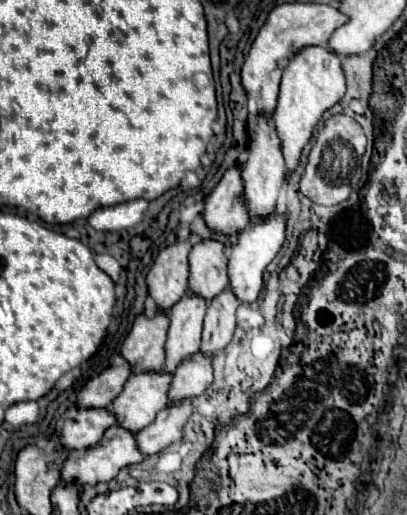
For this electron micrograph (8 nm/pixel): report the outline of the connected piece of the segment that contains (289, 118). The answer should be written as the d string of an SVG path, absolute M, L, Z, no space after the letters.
M309 47L309 51L301 51L289 67L285 67L285 75L281 79L281 95L277 103L277 111L273 115L275 131L281 141L281 153L285 159L285 171L291 175L301 159L301 151L309 143L315 125L323 117L327 109L331 109L345 95L345 75L341 69L341 59L337 55L329 55L325 47Z

